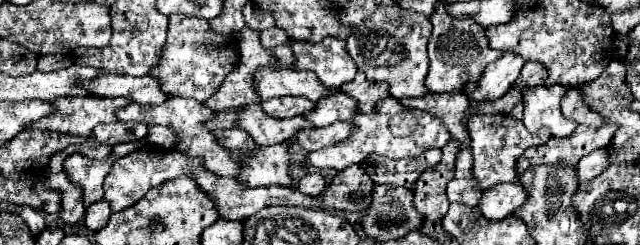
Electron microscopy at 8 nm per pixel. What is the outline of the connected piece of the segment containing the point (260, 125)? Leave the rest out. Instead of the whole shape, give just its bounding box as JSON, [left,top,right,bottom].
[208,102,312,146]

